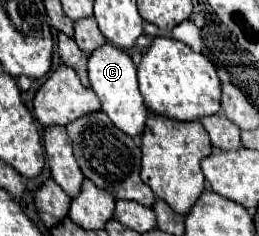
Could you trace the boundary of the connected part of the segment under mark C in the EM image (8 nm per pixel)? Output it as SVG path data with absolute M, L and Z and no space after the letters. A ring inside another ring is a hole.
M103 43L95 53L89 55L87 59L87 71L89 71L89 81L93 91L97 93L101 101L101 109L111 117L111 121L127 135L135 137L143 133L145 119L149 115L143 97L137 87L137 71L131 61L131 57L123 49L115 49L115 45Z

